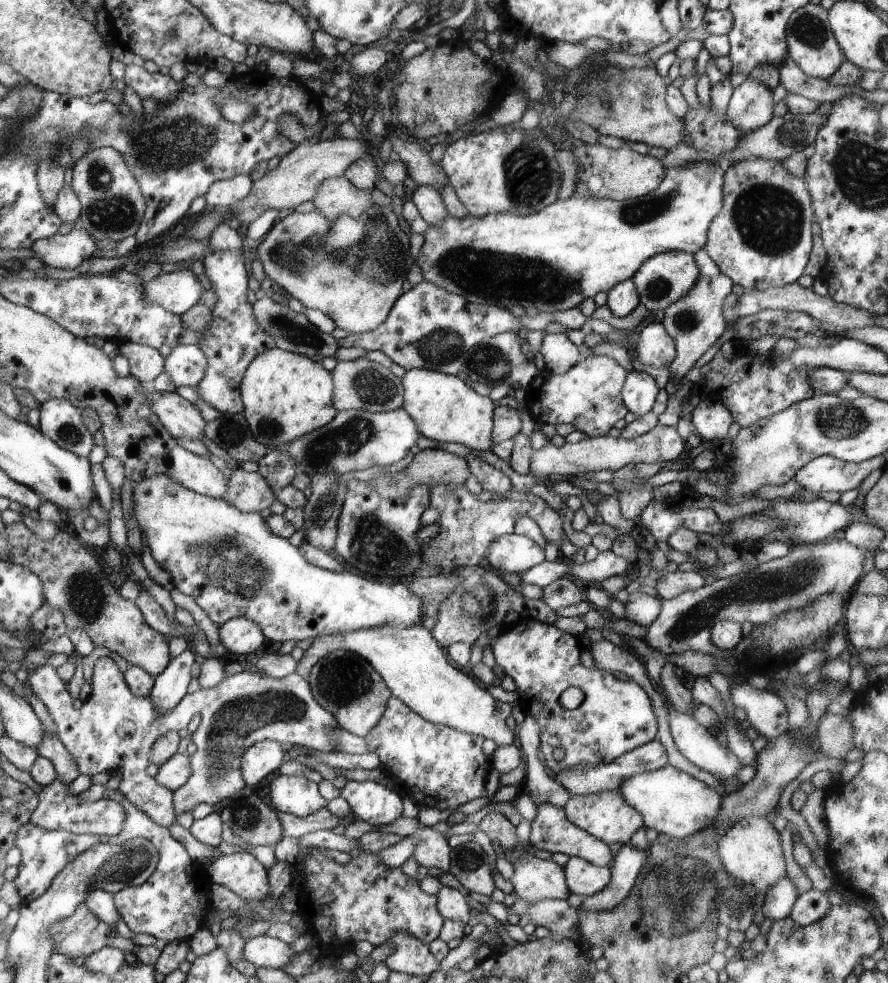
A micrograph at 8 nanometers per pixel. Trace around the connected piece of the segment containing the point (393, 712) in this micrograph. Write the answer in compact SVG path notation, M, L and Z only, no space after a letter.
M394 695L387 700L387 710L382 719L364 738L367 747L381 760L381 768L392 777L398 778L408 788L410 796L420 809L460 810L460 806L464 806L466 802L486 796L488 772L478 772L478 770L490 770L490 762L482 752L485 738L428 722Z

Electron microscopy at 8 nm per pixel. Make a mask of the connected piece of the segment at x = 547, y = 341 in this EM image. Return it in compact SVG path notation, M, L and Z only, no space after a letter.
M545 333L539 352L545 364L543 369L554 374L570 371L584 358L564 333Z

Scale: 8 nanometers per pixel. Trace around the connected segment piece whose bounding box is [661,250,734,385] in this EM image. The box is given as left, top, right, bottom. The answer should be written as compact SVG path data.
M705 250L695 252L694 256L700 268L700 280L691 288L688 295L663 310L661 320L666 332L670 334L672 340L675 340L675 359L667 368L670 372L669 378L678 385L686 380L686 374L694 368L698 358L724 334L727 320L723 315L723 302L728 295L732 294L734 285L731 277L723 272L716 260Z

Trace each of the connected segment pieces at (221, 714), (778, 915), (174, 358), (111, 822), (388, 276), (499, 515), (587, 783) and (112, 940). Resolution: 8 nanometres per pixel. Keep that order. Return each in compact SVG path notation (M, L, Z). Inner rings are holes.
M110 655L97 659L92 670L92 692L78 709L72 705L72 696L66 689L67 681L59 676L56 668L52 665L39 665L36 669L30 670L28 682L57 724L57 736L76 760L81 774L91 777L94 774L100 774L100 772L114 770L114 766L116 766L116 770L122 770L121 781L117 789L132 804L136 805L140 812L163 827L169 827L174 822L177 823L176 817L184 812L192 812L200 802L207 802L214 806L222 800L232 798L234 794L240 794L246 788L247 783L241 768L243 756L248 748L259 741L277 740L280 743L288 742L288 744L300 745L316 751L336 751L333 736L336 731L342 728L337 723L335 716L315 699L308 679L301 677L296 672L282 678L274 678L264 673L261 674L260 671L242 671L228 678L224 677L212 688L201 688L192 694L186 693L186 696L168 714L161 716L155 711L155 705L151 703L149 698L138 697L132 692L127 682L122 680L122 672L118 670L116 662ZM182 712L184 712L184 726L188 720L192 720L194 714L200 714L201 722L194 733L187 735L197 746L196 752L189 756L190 778L173 793L171 789L161 785L159 781L150 776L146 772L146 767L151 764L149 752L152 743L168 731L179 733L179 730L184 728L182 726Z
M783 877L775 884L766 896L759 901L758 908L762 910L765 918L772 921L788 917L790 909L798 898L798 892L788 877Z
M198 344L174 345L165 358L165 370L172 382L179 386L196 388L205 375L206 355Z
M58 779L43 787L39 794L39 806L32 811L29 822L41 829L66 829L80 835L88 833L101 838L112 838L122 830L126 813L120 803L108 799L86 802L81 796L67 794L68 789L69 785L62 784Z
M376 205L358 218L350 215L338 215L329 219L320 212L286 212L268 228L258 245L244 250L243 256L251 261L259 260L275 288L282 288L292 298L300 300L305 307L316 308L327 314L338 328L363 333L378 328L387 316L396 299L402 292L402 284L415 262L410 254L410 234L400 227L400 220L392 208Z
M436 485L432 487L432 506L436 507L441 512L441 518L438 522L441 526L441 532L433 539L426 542L427 546L423 547L423 555L425 556L424 564L425 568L428 565L439 568L440 573L448 575L453 572L456 567L462 567L463 565L479 565L480 560L485 558L489 551L489 544L495 541L495 538L512 533L515 530L514 524L517 523L521 516L527 516L532 518L540 527L542 535L550 542L554 544L560 550L562 544L562 536L564 536L564 529L562 529L562 519L558 515L558 511L548 505L548 503L541 497L530 493L528 499L524 501L516 500L500 500L500 501L478 501L472 493L466 489L464 485L460 487L451 487L446 485Z
M656 738L650 742L640 745L634 750L628 751L626 755L619 756L618 759L609 762L608 764L601 764L598 767L574 767L568 771L558 773L555 778L557 781L569 790L572 795L585 795L592 794L598 791L611 791L618 789L622 782L640 773L649 773L668 764L668 758L666 755L666 749L659 739Z
M85 903L79 904L75 912L62 919L52 936L54 953L69 956L90 956L104 946L114 947L135 954L136 945L120 935L109 924L96 919Z

